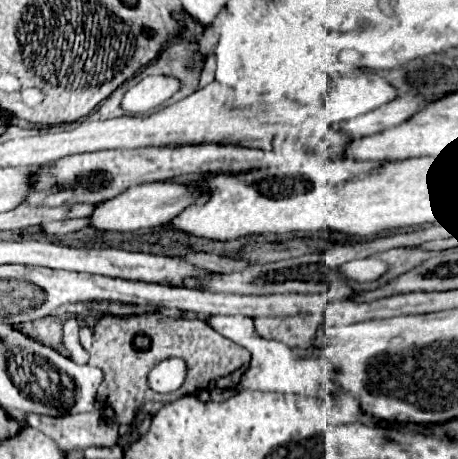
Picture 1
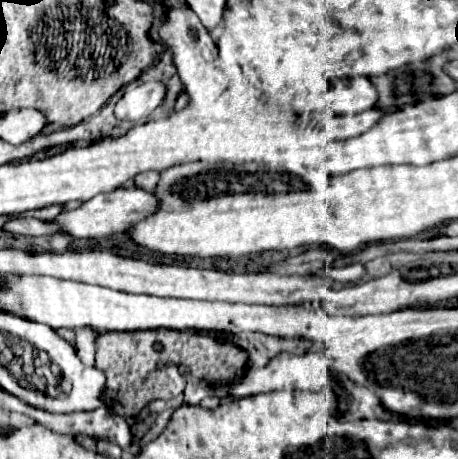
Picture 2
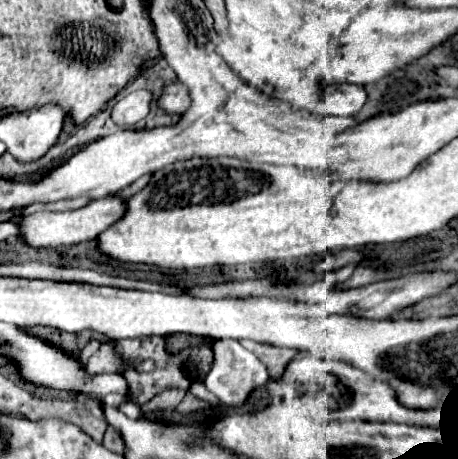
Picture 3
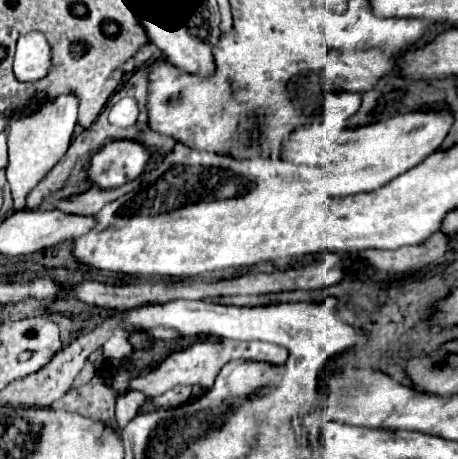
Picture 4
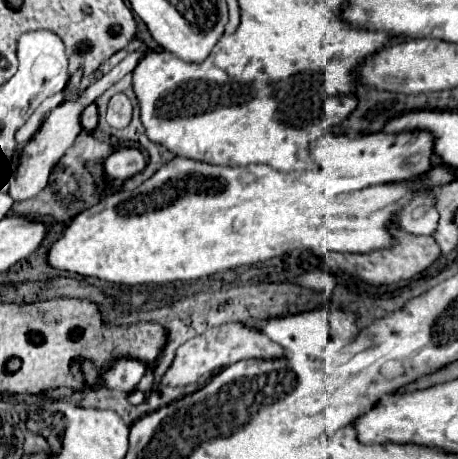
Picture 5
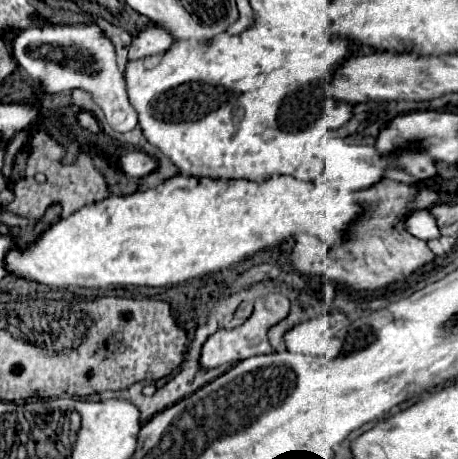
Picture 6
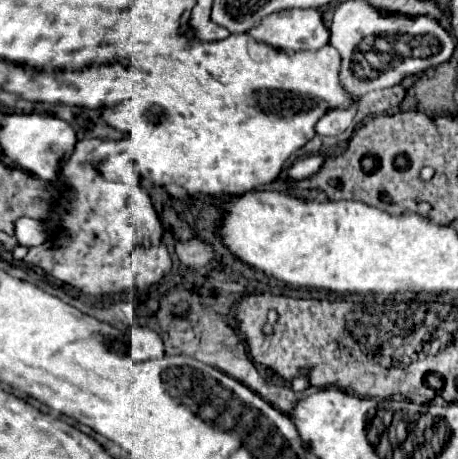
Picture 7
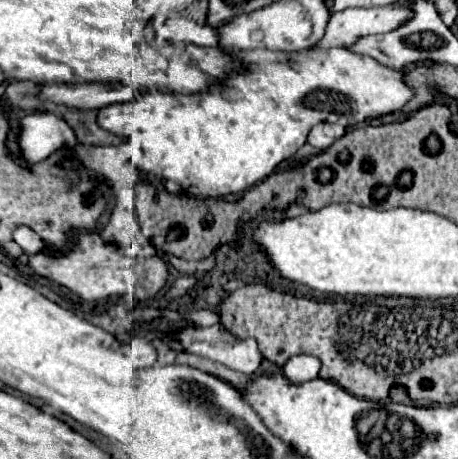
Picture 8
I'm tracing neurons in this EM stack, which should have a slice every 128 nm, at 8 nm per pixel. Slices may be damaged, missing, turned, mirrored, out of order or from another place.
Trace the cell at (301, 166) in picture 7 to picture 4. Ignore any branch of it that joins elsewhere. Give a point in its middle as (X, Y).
(123, 161)

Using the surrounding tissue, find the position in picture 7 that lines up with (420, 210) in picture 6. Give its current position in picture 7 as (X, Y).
(37, 210)

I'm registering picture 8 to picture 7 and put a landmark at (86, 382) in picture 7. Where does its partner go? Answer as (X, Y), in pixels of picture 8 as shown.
(86, 382)

